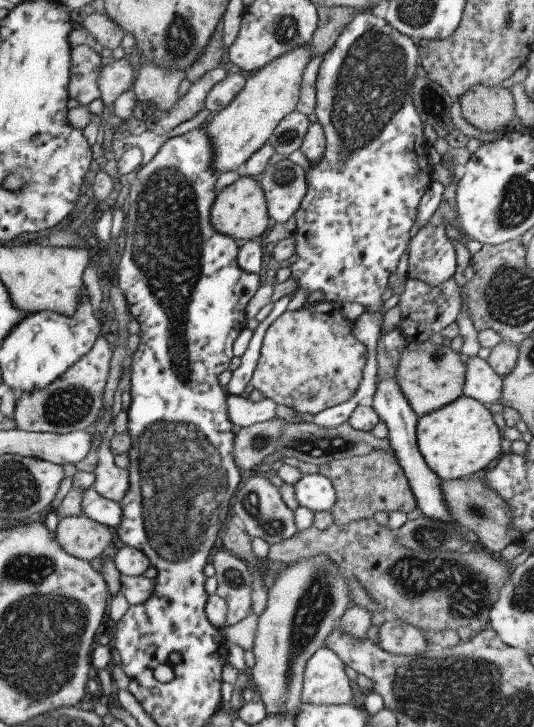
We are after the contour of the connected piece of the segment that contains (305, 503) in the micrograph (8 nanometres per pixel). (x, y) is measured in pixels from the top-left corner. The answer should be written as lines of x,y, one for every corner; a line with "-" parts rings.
303,474
292,487
298,506
308,508
313,513
331,512
336,500
335,491
323,475

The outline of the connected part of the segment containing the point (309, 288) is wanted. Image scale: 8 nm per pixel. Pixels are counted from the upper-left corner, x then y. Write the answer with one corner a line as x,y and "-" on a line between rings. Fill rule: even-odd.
355,12
353,20
339,32
337,40
333,46
323,53
323,60
319,64
315,78
315,98
314,98
314,114
316,121
321,126
324,134
325,150
319,162
309,162
309,169
303,172
305,178
305,194
301,204
297,206
297,212
293,214
295,228
291,232
290,237
293,239
293,248
295,253
295,262
288,266
291,277
296,282
296,287
288,294
279,298
272,304
272,309
267,314
264,322
269,324
274,318
277,318
285,308
288,302
294,297
298,291
309,294
319,291
323,295
323,301
334,302
341,305
343,302
358,302
363,306
364,312
375,314
379,310
383,310
383,300
381,294
387,287
389,274
395,271
399,258
407,248
409,238
409,230
413,226
417,204
421,196
425,193
430,184
430,173
432,161
427,158
428,149
426,142
423,142
423,131
420,116
417,116
416,108
411,102
411,82
413,76
417,74
417,62
419,54
417,52
418,44
414,42
405,33
397,32
384,18
379,18
369,12

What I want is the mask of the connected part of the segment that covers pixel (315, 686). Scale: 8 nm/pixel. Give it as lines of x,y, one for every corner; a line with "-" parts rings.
321,647
317,649
305,664
303,670
303,678
301,685
301,701
302,703
311,703
312,705
331,705
341,706
341,704
349,704
352,698
349,679
343,671
345,665
331,650

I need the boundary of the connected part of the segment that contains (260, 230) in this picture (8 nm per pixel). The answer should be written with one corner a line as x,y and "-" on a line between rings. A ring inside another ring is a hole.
243,174
214,196
211,210
209,210
209,222
213,230
217,230
219,234
231,236
233,240
248,241
263,239
272,223
265,208
265,197
261,187
259,188
257,182

